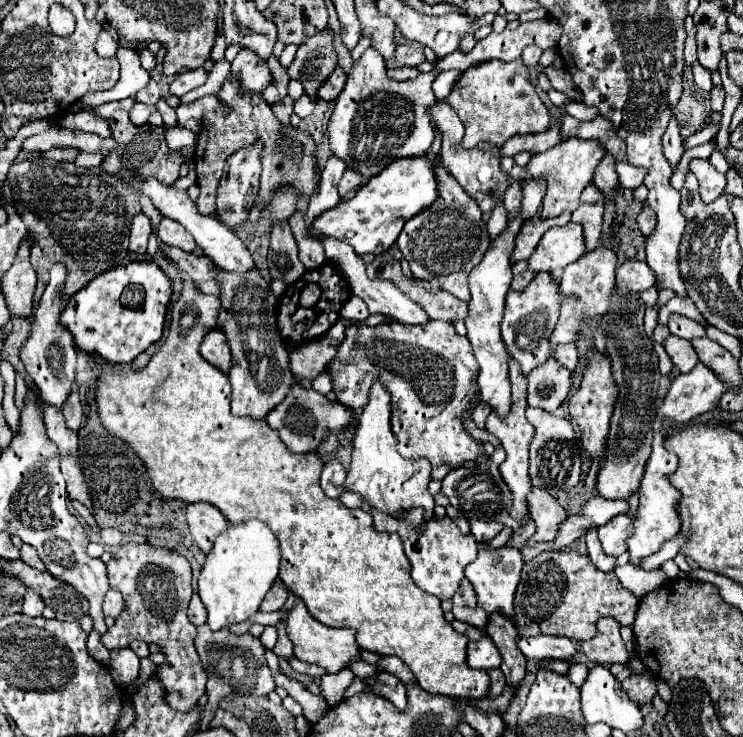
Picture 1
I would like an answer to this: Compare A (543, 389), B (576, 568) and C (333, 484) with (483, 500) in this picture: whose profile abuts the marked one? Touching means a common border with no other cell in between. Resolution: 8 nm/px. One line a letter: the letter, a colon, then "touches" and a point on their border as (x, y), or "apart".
A: apart
B: apart
C: apart

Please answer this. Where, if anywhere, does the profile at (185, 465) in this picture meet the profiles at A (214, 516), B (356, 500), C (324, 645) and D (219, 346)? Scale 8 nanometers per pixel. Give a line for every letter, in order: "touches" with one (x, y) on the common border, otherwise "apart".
A: touches (212, 504)
B: touches (349, 507)
C: touches (329, 625)
D: touches (205, 358)

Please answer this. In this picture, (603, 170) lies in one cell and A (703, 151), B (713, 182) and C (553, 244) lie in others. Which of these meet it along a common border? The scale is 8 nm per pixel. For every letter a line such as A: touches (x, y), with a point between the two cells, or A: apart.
A: apart
B: apart
C: apart

